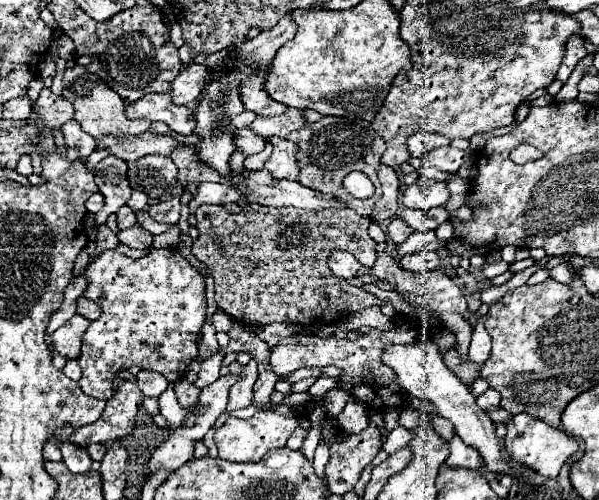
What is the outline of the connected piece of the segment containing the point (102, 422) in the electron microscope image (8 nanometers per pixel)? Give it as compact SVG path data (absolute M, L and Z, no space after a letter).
M122 380L118 388L114 388L114 394L110 400L106 400L106 408L102 412L102 418L98 418L98 422L90 424L90 426L60 426L56 432L54 432L54 438L58 442L70 442L70 444L76 444L76 446L82 446L86 448L88 444L92 442L116 442L124 436L128 436L134 428L134 418L136 418L136 412L142 404L142 398L144 394L140 392L138 384L134 380Z

